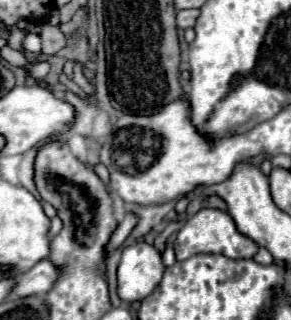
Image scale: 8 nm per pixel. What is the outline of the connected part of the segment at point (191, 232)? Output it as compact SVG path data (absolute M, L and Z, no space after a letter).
M201 209L199 213L195 213L191 219L187 219L187 223L177 233L177 239L175 239L177 261L189 259L197 253L219 253L229 259L251 259L257 253L257 249L259 249L257 243L241 235L233 219L225 211L219 211L219 209Z

